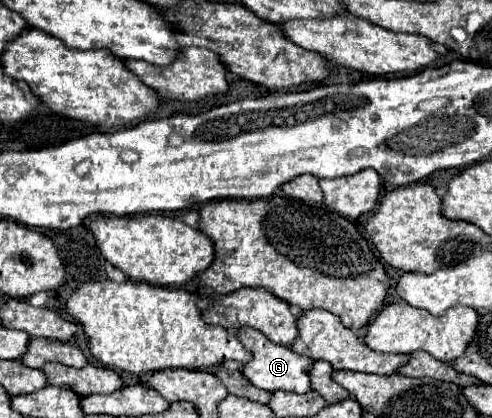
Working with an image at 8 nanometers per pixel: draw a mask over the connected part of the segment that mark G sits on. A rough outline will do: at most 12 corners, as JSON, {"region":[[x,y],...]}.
{"region":[[242,327],[252,351],[242,373],[256,387],[308,393],[310,357]]}

